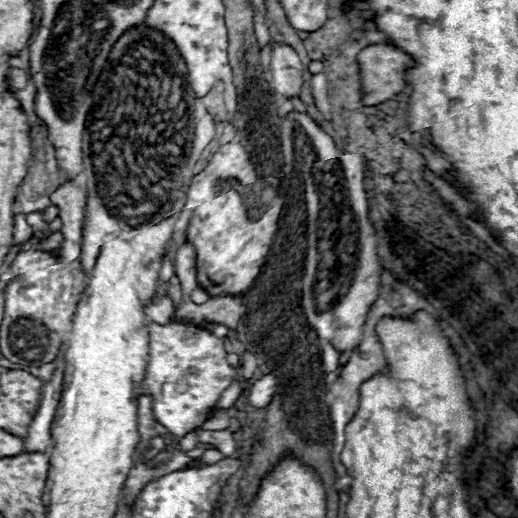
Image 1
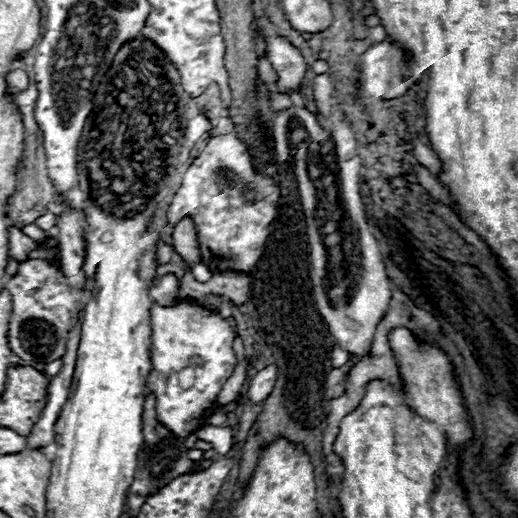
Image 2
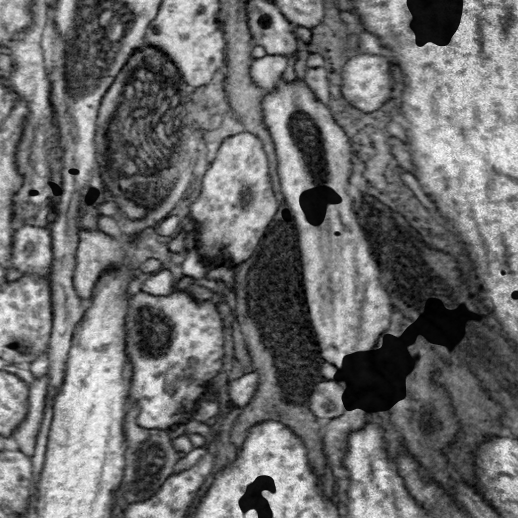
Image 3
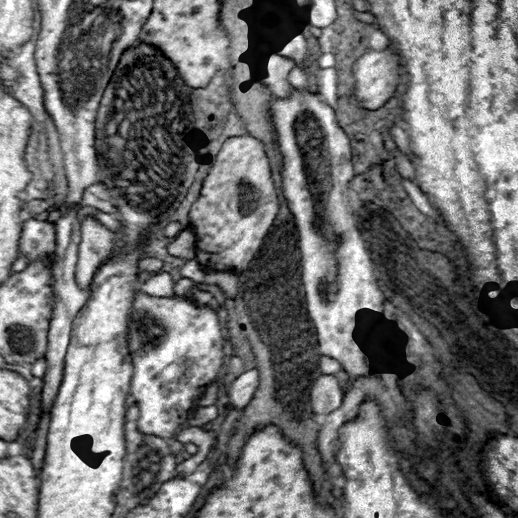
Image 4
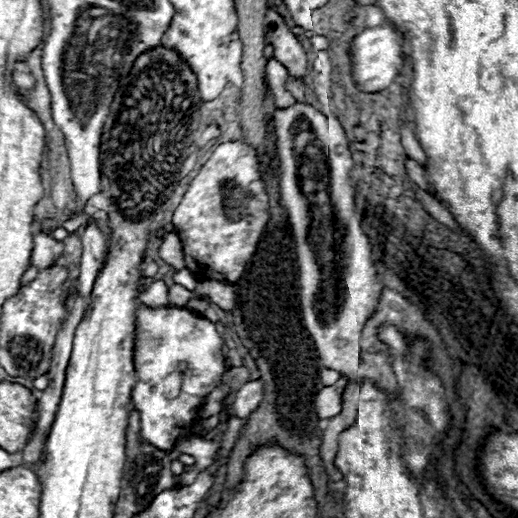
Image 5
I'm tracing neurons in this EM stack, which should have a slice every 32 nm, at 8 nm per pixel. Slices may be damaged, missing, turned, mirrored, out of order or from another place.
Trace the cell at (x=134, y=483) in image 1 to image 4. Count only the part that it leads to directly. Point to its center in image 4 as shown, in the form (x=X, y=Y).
(x=149, y=465)

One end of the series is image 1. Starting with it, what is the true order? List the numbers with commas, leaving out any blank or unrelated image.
1, 2, 5, 4, 3

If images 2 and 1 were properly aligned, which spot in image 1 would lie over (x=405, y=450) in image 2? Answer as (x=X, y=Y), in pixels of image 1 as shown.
(x=408, y=456)

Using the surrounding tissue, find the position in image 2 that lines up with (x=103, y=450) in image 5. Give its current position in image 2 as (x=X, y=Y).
(x=115, y=434)

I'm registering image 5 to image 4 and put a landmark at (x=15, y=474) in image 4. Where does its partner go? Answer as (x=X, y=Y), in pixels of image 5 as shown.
(x=16, y=483)

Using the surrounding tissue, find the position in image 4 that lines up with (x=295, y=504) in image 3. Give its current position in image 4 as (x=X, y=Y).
(x=291, y=505)

